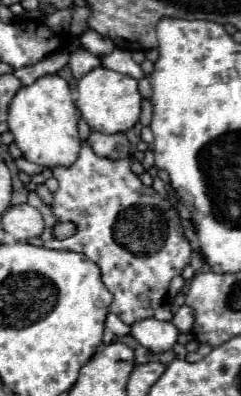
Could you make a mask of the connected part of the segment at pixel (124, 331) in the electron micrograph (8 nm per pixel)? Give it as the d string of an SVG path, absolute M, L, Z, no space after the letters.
M109 313L109 315L107 315L105 327L107 327L109 331L113 331L117 337L121 337L121 335L129 335L129 333L131 333L131 327L125 325L115 313Z

